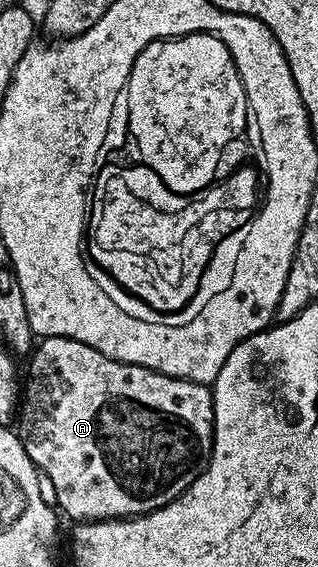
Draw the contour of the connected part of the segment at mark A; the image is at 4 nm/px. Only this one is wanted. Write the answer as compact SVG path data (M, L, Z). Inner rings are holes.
M65 336L43 337L33 347L28 362L28 380L26 376L18 409L18 425L20 424L18 435L26 454L42 473L43 479L47 483L48 480L52 483L52 492L56 495L55 507L63 515L65 512L72 519L72 522L119 520L134 516L147 516L149 512L158 510L174 498L178 498L207 468L208 459L212 457L212 435L214 434L214 406L212 405L212 389L209 385L179 380L173 376L150 370L146 366L115 360L74 338L66 338Z

